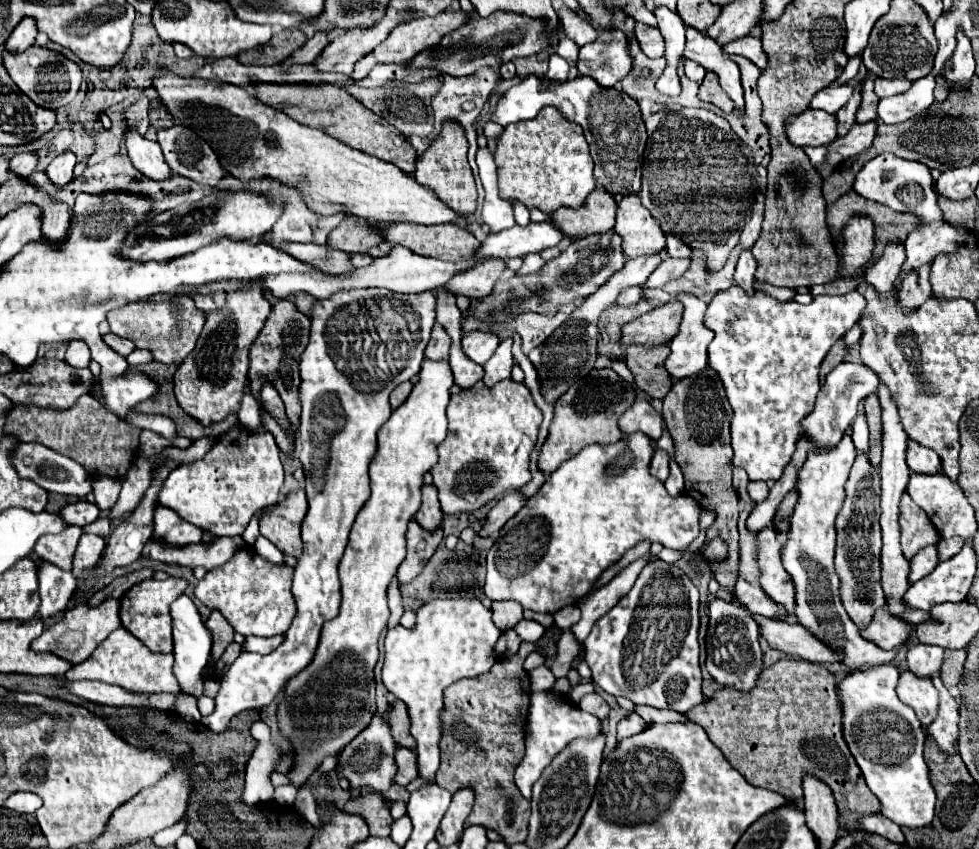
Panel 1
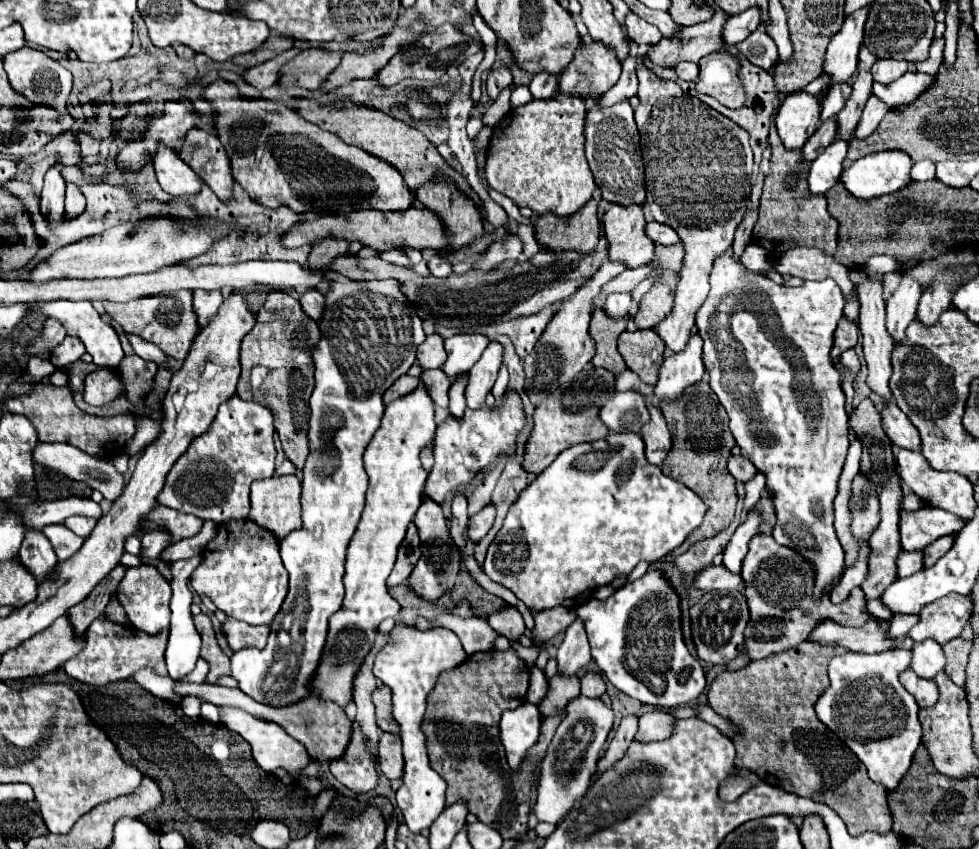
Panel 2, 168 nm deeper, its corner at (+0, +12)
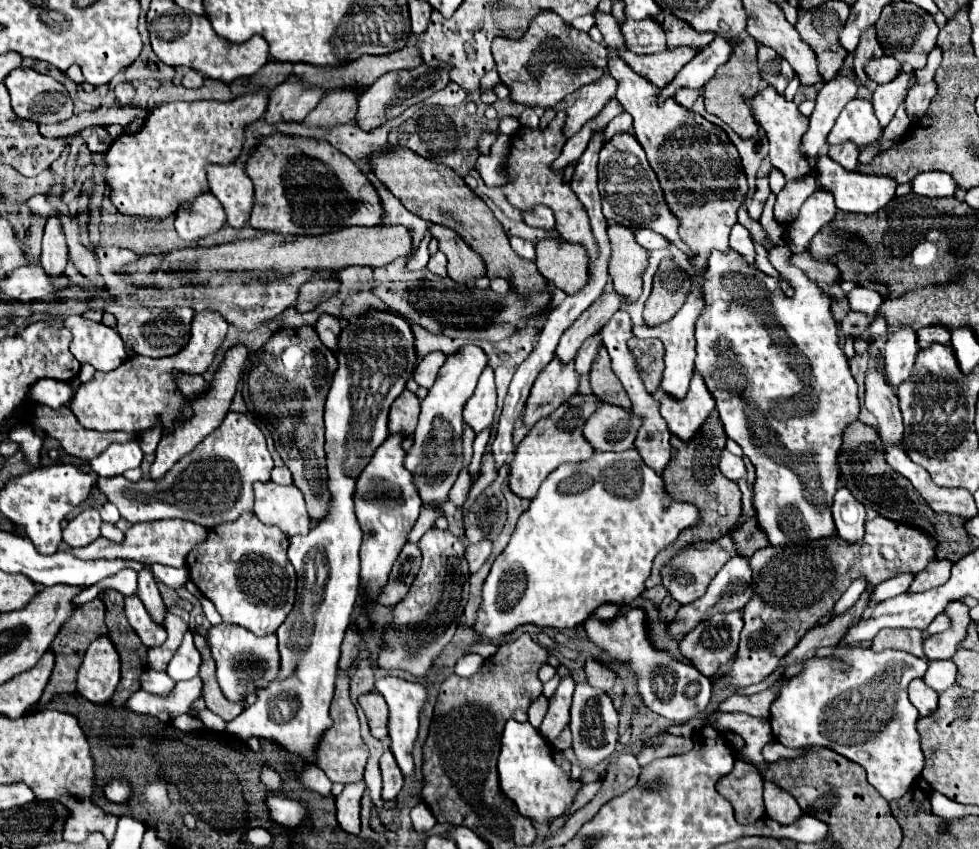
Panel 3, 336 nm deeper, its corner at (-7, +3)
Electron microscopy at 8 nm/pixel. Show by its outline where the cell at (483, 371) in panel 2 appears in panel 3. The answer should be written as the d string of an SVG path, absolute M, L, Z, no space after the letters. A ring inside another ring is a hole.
M486 367L478 379L474 395L464 405L464 421L480 433L482 429L492 425L494 413L496 413L496 383L494 383L494 371Z

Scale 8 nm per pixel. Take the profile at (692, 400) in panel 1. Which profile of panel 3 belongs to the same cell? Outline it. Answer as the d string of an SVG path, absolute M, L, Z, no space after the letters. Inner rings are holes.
M710 415L706 419L706 423L698 429L698 433L690 439L690 441L682 441L680 437L672 435L670 443L672 443L672 459L668 463L668 467L662 473L662 479L666 483L666 491L680 501L688 501L688 503L696 503L700 507L700 523L696 525L696 529L684 531L684 535L680 535L680 539L661 551L655 558L652 575L646 581L646 589L662 585L660 581L660 569L664 564L673 559L678 553L682 553L682 547L686 545L694 545L696 541L700 543L710 543L720 539L722 535L728 535L734 525L740 519L742 513L742 501L740 501L740 489L734 481L726 479L720 469L718 469L718 461L722 451L726 449L726 431L724 425L718 417Z

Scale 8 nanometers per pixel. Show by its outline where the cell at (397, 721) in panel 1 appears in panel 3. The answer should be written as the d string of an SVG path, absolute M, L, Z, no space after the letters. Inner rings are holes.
M376 691L362 695L360 697L360 707L364 709L368 723L370 723L370 731L376 739L386 739L388 737L388 705L384 701L384 697Z

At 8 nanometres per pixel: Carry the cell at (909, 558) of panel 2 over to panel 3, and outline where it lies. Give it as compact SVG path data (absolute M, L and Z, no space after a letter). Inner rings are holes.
M914 573L896 575L896 577L892 577L892 579L880 583L878 587L874 587L870 601L880 603L880 601L884 601L884 599L888 599L888 597L896 597L896 595L908 591L908 587L912 585L912 581L914 581Z

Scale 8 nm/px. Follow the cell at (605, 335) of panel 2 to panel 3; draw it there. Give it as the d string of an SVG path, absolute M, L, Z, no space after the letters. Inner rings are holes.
M600 347L598 349L598 357L592 363L592 391L596 395L600 395L602 401L606 403L614 403L620 407L630 407L630 399L628 393L624 391L620 379L616 377L616 373L610 367L610 357L606 355L606 349Z

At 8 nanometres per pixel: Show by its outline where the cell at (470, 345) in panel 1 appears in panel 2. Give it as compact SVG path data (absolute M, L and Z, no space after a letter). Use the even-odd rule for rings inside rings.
M457 334L447 338L443 344L447 350L447 360L441 370L451 382L455 382L459 376L465 376L481 358L483 350L489 344L489 338L483 334Z

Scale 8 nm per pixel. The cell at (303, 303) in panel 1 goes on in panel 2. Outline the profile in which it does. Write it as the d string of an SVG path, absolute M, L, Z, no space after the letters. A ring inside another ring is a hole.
M311 288L309 292L305 292L301 298L299 298L305 314L309 318L313 318L315 322L321 320L321 314L323 314L323 308L325 308L325 296L321 292L317 292L315 288Z

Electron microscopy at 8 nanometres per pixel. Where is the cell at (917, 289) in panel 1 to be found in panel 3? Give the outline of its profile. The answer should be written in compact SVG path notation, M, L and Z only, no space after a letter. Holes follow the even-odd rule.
M902 325L896 331L886 333L884 359L888 363L890 385L898 387L904 379L908 379L918 351L920 351L920 347L916 341L916 331L912 327Z

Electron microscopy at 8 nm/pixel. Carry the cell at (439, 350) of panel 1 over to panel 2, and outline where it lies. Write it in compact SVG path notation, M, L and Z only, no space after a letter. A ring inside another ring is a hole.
M431 334L425 338L425 342L417 350L417 364L427 370L427 368L441 368L445 362L445 348L443 348L443 338L439 334Z

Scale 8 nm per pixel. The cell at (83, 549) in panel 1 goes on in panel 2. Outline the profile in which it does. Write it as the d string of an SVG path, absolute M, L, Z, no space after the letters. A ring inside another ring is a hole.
M73 516L73 518L67 518L67 520L61 522L61 524L67 526L69 530L73 530L75 534L79 534L81 538L87 538L87 536L93 532L97 520L95 520L95 518L87 518L87 516Z

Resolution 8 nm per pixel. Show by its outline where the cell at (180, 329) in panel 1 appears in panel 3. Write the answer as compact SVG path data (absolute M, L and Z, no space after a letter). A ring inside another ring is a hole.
M108 303L104 311L112 313L118 319L118 333L138 355L146 357L170 357L182 351L190 339L190 323L194 317L194 309L190 307L174 307L172 311L160 307L124 307L116 303Z

